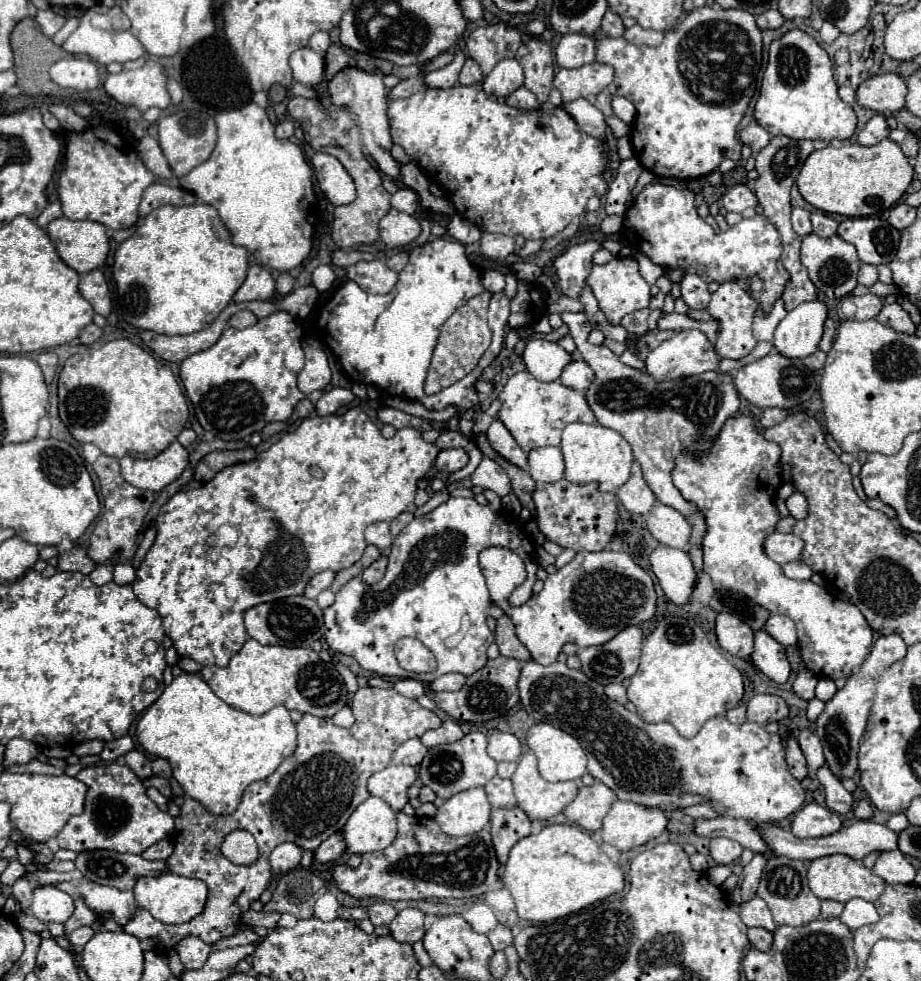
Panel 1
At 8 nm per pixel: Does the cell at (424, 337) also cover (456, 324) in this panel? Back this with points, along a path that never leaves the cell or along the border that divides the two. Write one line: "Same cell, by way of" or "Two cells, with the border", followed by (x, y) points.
Two cells, with the border (482, 294), (471, 298), (464, 306), (455, 310), (442, 327), (439, 328), (437, 345), (433, 352), (431, 365), (426, 377)

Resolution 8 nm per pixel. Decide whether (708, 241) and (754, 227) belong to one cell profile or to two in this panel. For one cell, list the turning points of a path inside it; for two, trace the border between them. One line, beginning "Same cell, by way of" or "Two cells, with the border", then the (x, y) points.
Same cell, by way of (718, 250), (746, 230)

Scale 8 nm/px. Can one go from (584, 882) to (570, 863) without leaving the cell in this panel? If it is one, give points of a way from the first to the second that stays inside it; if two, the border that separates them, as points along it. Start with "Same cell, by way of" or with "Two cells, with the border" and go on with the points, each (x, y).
Same cell, by way of (572, 873)

